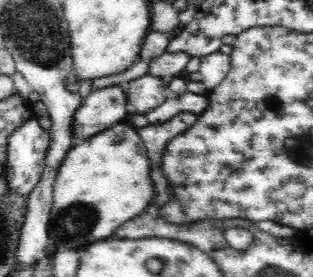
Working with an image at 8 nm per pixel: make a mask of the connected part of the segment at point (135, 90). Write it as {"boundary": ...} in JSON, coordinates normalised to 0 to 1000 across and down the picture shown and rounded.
{"boundary":[[[463,267],[412,296],[399,325],[406,343],[406,426],[425,415],[463,415],[476,397],[514,383],[537,347],[524,289]]]}

